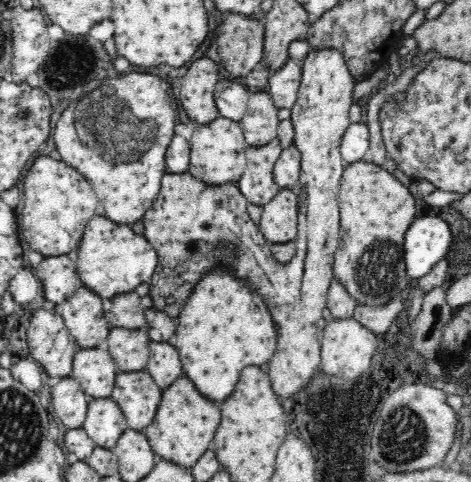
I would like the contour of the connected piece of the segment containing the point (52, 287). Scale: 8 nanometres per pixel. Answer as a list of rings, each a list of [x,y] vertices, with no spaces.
[[[67,256],[45,260],[37,276],[45,282],[45,298],[57,305],[63,302],[65,296],[73,294],[77,284],[81,288],[81,278],[77,280],[75,276],[75,264]]]

